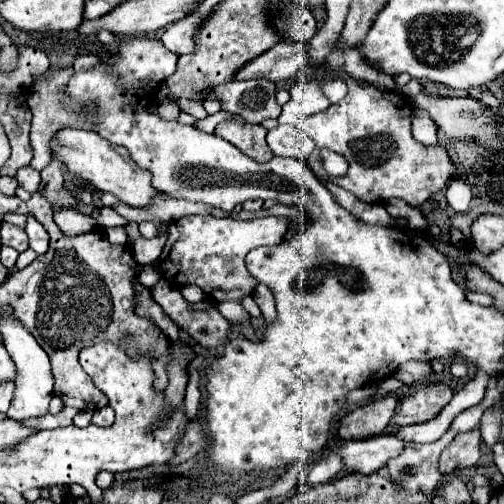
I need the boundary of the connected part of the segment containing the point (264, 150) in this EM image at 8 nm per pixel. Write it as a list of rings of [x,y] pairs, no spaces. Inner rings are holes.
[[[234,118],[220,122],[214,130],[216,136],[228,140],[256,162],[266,162],[268,158],[274,156],[266,144],[266,132],[268,130],[262,124],[250,124],[250,122],[242,124]]]

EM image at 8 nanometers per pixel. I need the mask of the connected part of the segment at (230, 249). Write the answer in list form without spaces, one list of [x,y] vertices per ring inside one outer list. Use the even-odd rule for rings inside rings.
[[[210,214],[208,216],[184,216],[168,226],[168,240],[158,258],[158,268],[166,280],[174,280],[174,276],[178,274],[178,286],[186,286],[186,284],[200,286],[202,292],[216,302],[228,302],[228,300],[240,302],[244,296],[250,296],[258,286],[256,278],[246,270],[246,262],[244,262],[246,254],[258,246],[280,244],[284,240],[286,228],[288,228],[288,218],[276,218],[276,216],[256,218],[248,222],[232,220],[232,218],[216,218]]]

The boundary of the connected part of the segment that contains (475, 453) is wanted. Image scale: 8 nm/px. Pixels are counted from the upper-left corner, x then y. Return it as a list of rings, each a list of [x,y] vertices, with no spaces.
[[[480,430],[458,432],[456,438],[442,450],[438,468],[440,474],[452,474],[456,468],[472,468],[482,458]]]

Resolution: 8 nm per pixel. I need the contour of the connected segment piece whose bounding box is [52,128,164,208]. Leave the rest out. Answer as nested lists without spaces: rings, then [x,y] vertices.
[[[64,128],[54,134],[52,152],[66,164],[70,172],[90,182],[100,192],[112,192],[120,202],[128,206],[148,208],[156,198],[164,196],[162,192],[156,192],[156,188],[152,188],[152,172],[136,166],[136,162],[130,160],[126,148],[110,144],[108,140],[100,138],[98,132],[80,130],[80,128]]]

